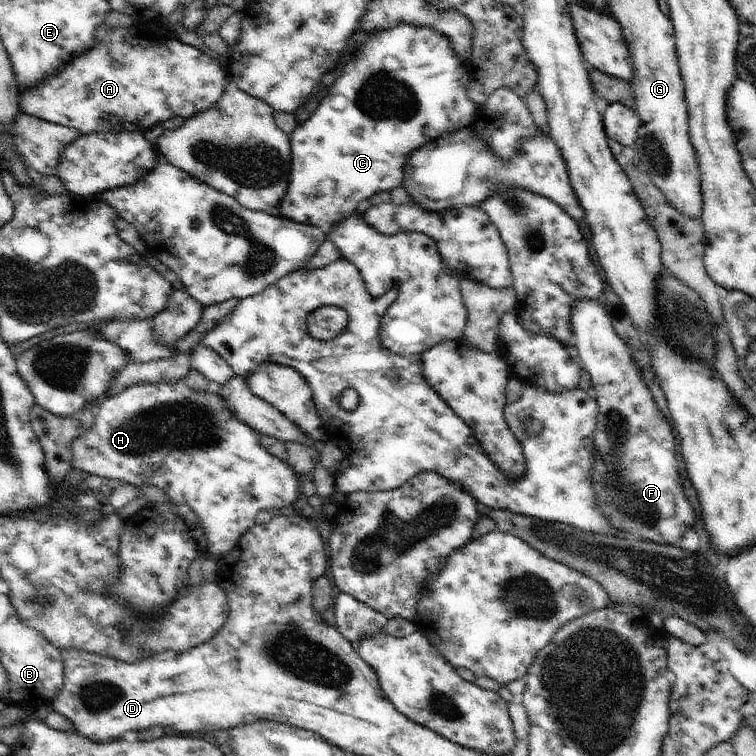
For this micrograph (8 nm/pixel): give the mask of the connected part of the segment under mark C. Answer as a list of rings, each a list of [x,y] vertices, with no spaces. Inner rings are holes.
[[[404,22],[390,30],[372,32],[364,44],[358,46],[354,60],[332,81],[316,112],[289,135],[293,152],[291,174],[277,214],[316,226],[328,237],[338,222],[356,212],[362,200],[402,186],[404,162],[414,150],[471,123],[477,104],[468,98],[468,82],[466,67],[462,66],[450,40],[442,32],[434,28],[416,28]]]

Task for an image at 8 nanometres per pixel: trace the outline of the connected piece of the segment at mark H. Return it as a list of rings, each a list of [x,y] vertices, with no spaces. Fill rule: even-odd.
[[[182,380],[182,382],[162,381],[158,382],[158,384],[136,384],[136,386],[130,386],[124,392],[116,396],[110,396],[110,398],[100,403],[99,410],[94,418],[94,424],[90,428],[85,428],[84,434],[79,434],[72,440],[70,452],[72,452],[71,461],[74,470],[82,470],[82,472],[96,474],[96,476],[102,476],[104,478],[116,478],[117,480],[122,480],[123,483],[133,484],[138,489],[143,486],[157,486],[168,494],[168,498],[173,503],[189,506],[197,518],[200,518],[200,526],[202,526],[204,536],[208,540],[207,556],[210,557],[220,558],[220,556],[226,556],[237,545],[242,534],[254,525],[254,518],[256,518],[256,514],[260,510],[264,510],[264,508],[266,510],[272,510],[294,506],[298,500],[300,480],[297,472],[294,472],[284,462],[280,462],[278,458],[274,458],[274,456],[268,454],[266,449],[260,446],[260,435],[254,432],[250,426],[246,426],[244,422],[238,422],[238,418],[232,412],[228,412],[224,398],[220,398],[215,393],[214,386],[208,392],[196,392],[196,390],[188,388],[185,380]]]

